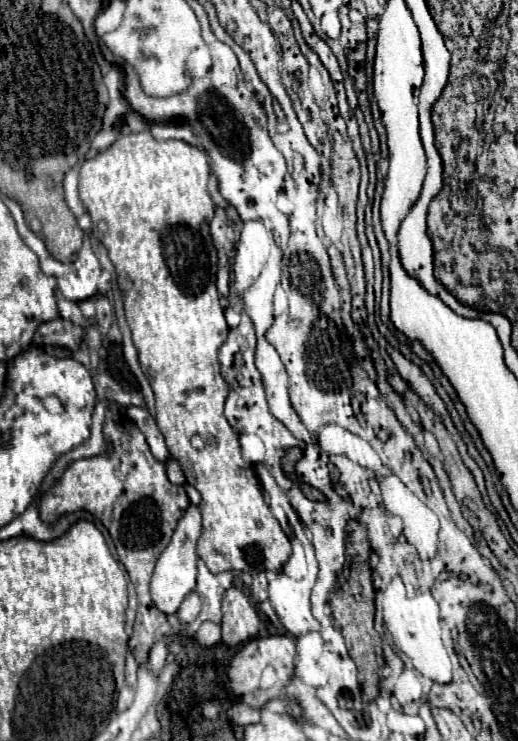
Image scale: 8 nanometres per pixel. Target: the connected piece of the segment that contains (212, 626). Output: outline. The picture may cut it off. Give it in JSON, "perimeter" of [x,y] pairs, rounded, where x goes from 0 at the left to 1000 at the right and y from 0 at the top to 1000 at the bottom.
{"perimeter":[[[392,839],[388,848],[380,850],[376,856],[380,866],[400,872],[400,869],[419,869],[427,864],[427,842],[415,842],[415,839]]]}

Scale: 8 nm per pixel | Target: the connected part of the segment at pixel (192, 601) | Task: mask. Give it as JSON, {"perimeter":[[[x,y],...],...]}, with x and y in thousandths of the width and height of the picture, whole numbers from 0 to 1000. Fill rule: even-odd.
{"perimeter":[[[365,799],[357,804],[357,810],[349,812],[349,818],[342,823],[342,831],[353,842],[369,842],[380,834],[384,826],[388,826],[388,807],[384,807],[380,799]]]}

